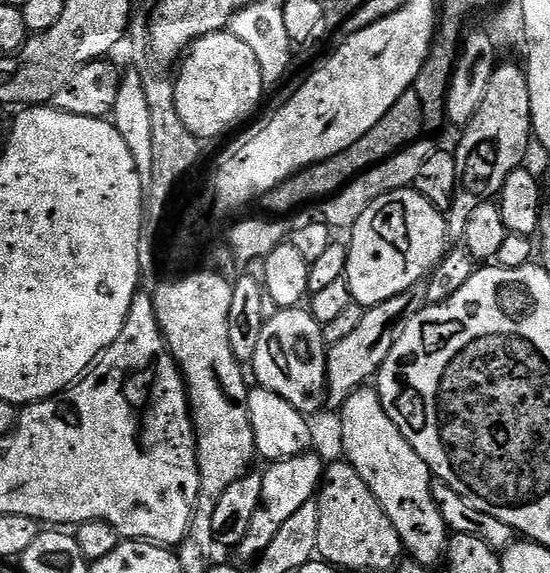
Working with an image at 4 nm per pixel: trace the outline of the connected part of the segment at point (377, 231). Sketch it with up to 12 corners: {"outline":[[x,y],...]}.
{"outline":[[380,195],[349,237],[353,304],[384,303],[448,252],[443,210]]}

